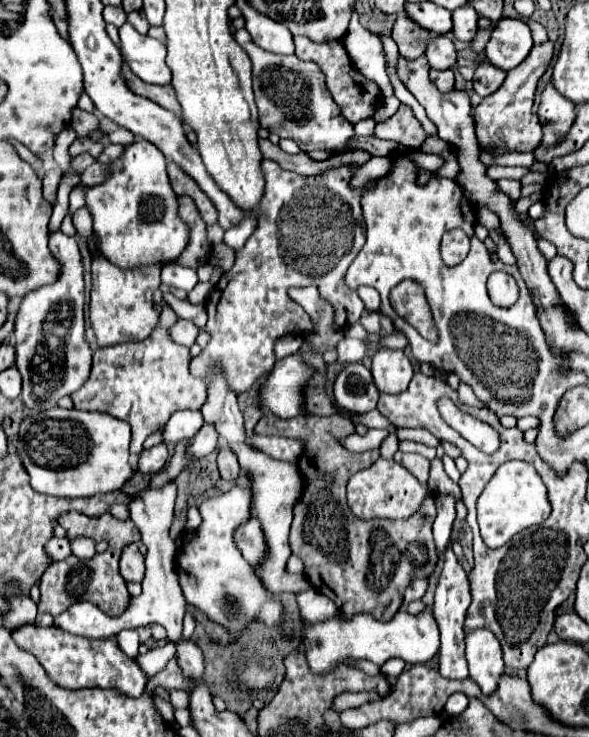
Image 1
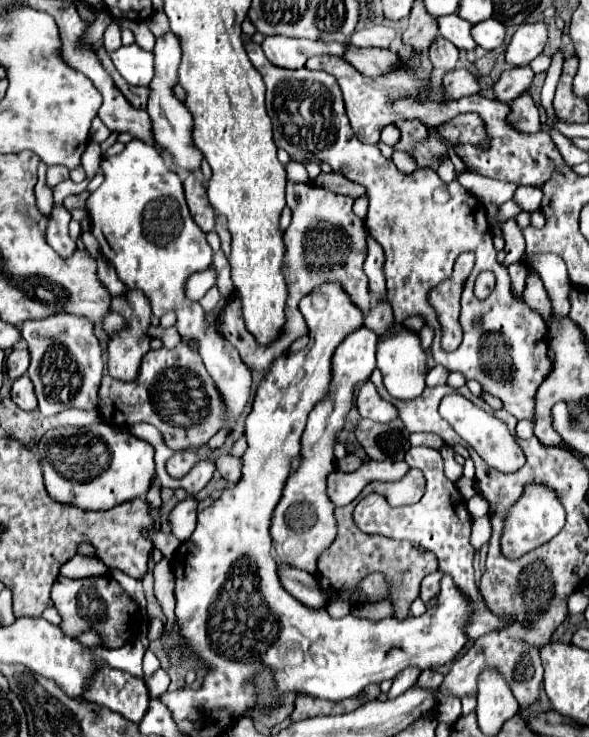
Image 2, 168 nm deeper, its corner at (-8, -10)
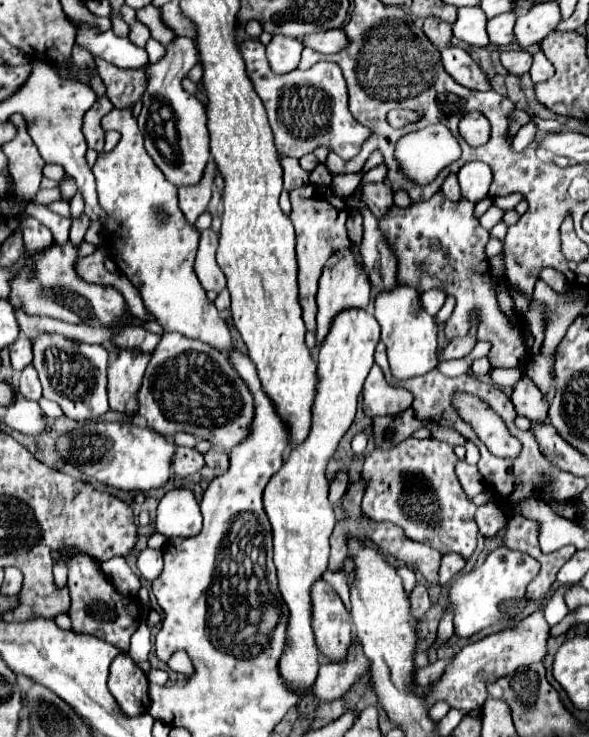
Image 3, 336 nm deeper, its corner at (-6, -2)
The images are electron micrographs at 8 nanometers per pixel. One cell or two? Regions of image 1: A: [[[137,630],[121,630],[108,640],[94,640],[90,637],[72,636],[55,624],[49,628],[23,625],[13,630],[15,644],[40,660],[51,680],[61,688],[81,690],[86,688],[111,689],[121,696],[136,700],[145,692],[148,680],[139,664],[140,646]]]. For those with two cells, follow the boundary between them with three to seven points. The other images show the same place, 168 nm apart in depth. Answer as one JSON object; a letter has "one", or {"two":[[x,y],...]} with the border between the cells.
{"A":{"two":[[116,636],[117,646],[128,657],[138,659]]}}

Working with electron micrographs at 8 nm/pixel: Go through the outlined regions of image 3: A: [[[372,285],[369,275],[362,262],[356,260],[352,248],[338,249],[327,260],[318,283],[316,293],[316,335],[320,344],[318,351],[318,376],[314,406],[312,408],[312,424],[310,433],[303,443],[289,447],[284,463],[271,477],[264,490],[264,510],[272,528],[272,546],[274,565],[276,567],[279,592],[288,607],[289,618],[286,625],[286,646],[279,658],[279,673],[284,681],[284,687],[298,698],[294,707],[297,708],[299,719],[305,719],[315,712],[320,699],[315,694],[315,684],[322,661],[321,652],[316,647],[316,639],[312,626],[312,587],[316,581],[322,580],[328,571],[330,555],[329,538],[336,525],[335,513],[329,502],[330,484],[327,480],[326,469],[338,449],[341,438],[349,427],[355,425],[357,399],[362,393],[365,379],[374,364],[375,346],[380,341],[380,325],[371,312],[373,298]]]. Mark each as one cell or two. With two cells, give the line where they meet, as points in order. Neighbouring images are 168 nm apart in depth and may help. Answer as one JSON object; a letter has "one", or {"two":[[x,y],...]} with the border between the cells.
{"A":{"two":[[368,308],[350,306],[341,310],[330,321],[330,327],[321,344]]}}

